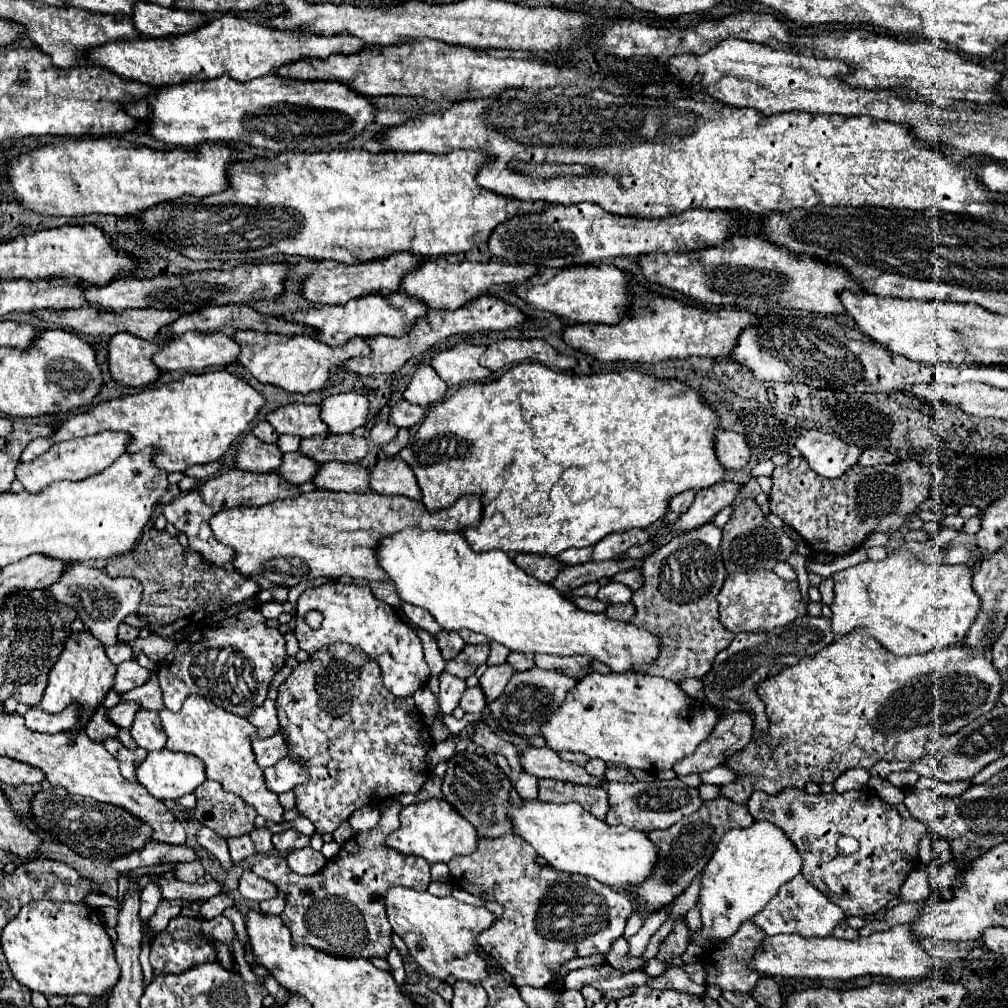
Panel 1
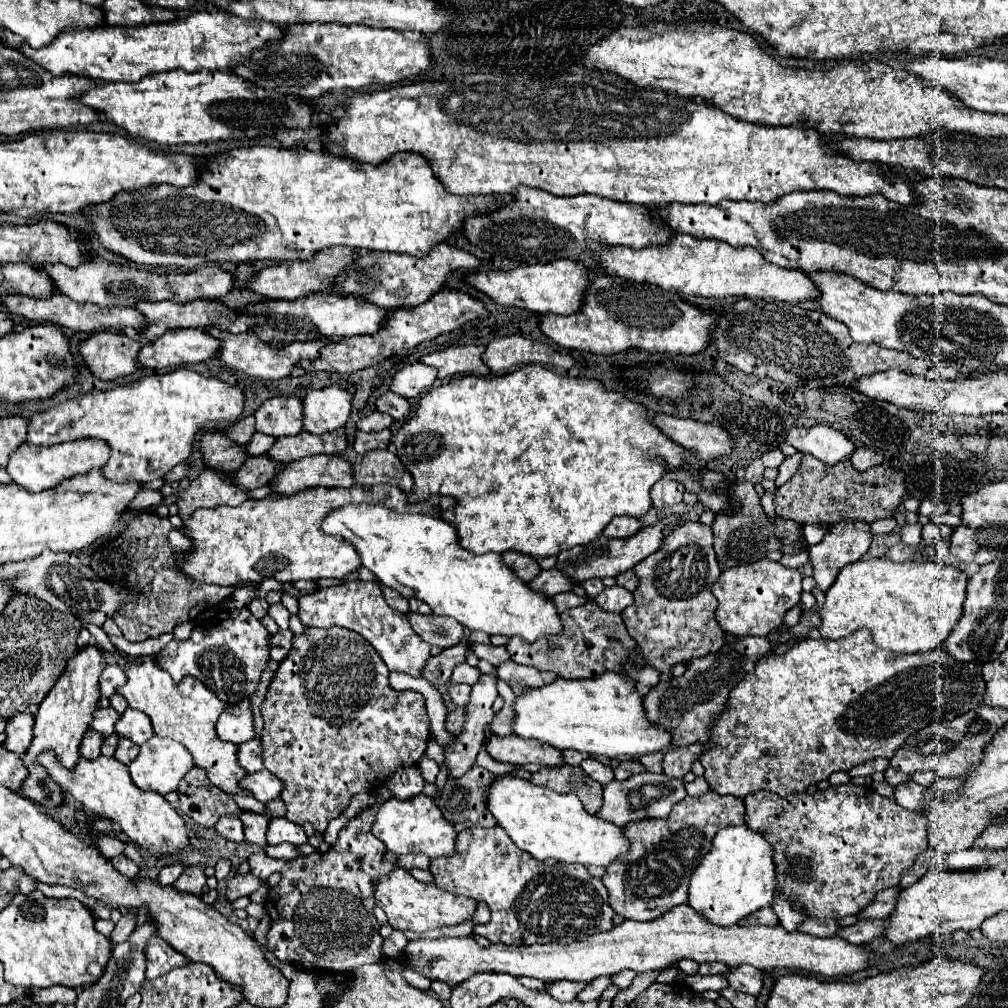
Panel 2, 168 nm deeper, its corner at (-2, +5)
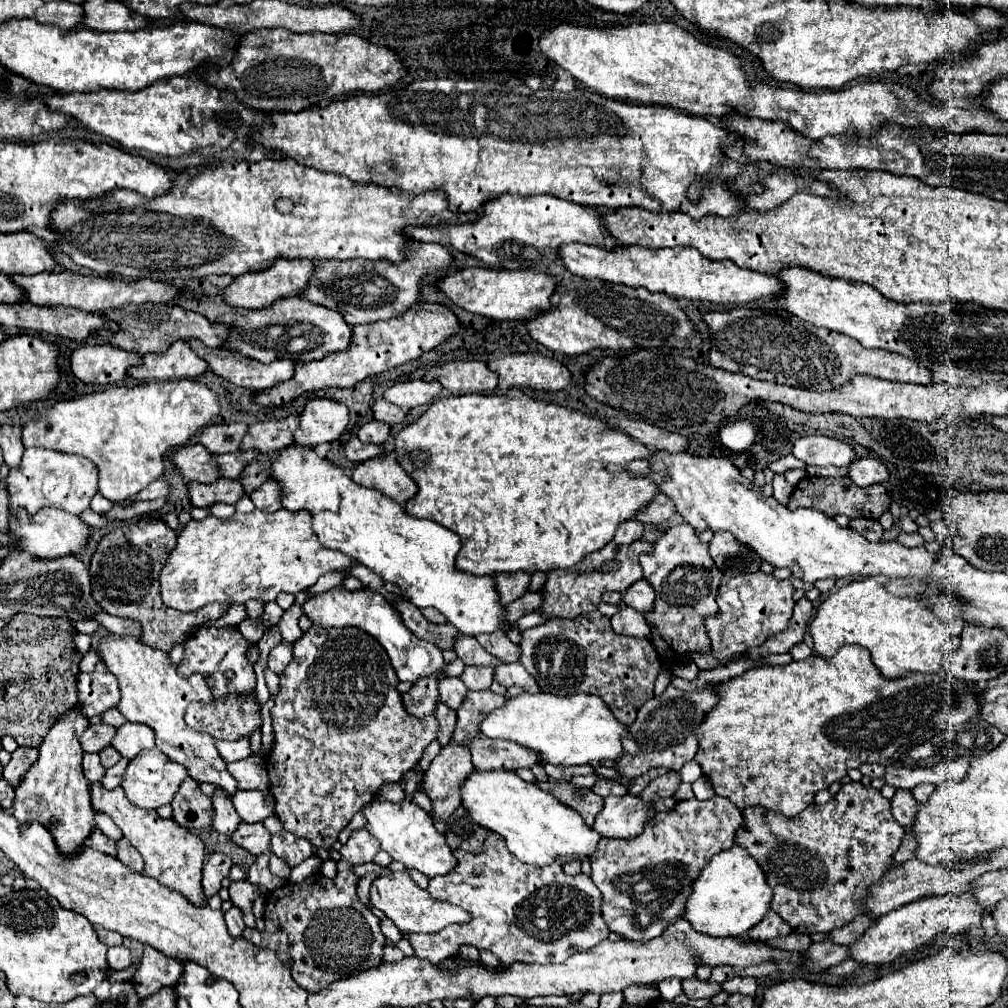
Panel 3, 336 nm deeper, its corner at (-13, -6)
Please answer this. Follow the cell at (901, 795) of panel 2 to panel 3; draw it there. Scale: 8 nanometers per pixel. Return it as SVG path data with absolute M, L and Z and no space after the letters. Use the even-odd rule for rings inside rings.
M896 791L892 803L892 815L902 827L910 827L914 823L914 815L918 811L918 801L914 799L912 791Z

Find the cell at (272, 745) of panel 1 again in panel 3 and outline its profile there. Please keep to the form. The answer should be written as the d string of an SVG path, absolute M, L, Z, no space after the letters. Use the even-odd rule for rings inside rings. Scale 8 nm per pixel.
M250 755L228 767L238 781L238 789L268 789L268 771L260 755Z

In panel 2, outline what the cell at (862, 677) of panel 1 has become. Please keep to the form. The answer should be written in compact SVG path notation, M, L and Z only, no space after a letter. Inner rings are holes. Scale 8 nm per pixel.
M859 628L853 634L839 638L839 640L825 640L825 638L805 638L797 644L793 644L785 654L777 656L765 656L763 660L759 660L759 664L755 666L755 672L747 674L743 680L739 680L739 684L731 690L731 696L727 698L727 708L715 718L715 724L711 726L711 736L707 740L707 750L699 756L699 762L705 768L703 778L707 780L709 788L715 790L717 794L731 794L737 798L745 798L751 792L757 790L769 790L775 792L779 796L787 796L791 792L805 792L807 786L817 784L821 780L827 780L833 772L837 770L851 770L857 764L863 764L867 760L873 760L877 756L883 758L891 758L895 754L897 748L903 746L903 742L907 740L907 736L911 736L913 732L929 726L931 722L937 720L953 720L959 714L967 712L967 710L975 710L977 706L981 706L983 702L983 692L985 692L985 680L981 676L981 666L975 662L957 662L955 658L951 658L947 654L945 648L935 648L931 652L919 652L919 654L891 654L881 650L873 638L871 632L867 628Z

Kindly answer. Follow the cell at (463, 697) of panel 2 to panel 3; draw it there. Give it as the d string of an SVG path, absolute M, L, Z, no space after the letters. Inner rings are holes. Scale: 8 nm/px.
M444 677L440 681L440 701L448 703L450 709L458 709L466 695L468 695L468 689L458 677Z

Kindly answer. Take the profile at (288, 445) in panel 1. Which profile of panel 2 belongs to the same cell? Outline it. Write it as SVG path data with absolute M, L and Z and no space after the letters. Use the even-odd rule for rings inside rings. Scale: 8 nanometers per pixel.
M255 432L255 436L247 444L243 444L243 448L247 448L247 456L261 456L273 446L273 442L275 442L273 436Z

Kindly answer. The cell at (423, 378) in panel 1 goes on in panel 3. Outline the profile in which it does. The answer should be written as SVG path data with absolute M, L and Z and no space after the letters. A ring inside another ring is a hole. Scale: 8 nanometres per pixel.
M412 379L412 381L402 381L402 383L392 385L384 393L384 397L402 409L414 409L414 407L434 401L442 393L442 389L444 387L438 381Z

